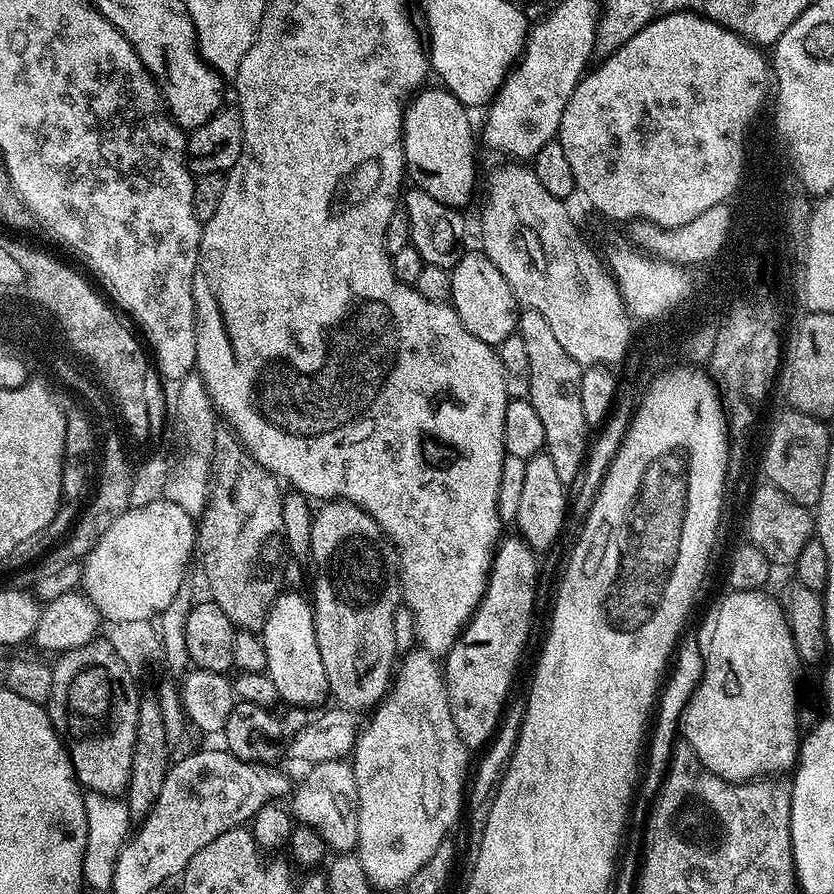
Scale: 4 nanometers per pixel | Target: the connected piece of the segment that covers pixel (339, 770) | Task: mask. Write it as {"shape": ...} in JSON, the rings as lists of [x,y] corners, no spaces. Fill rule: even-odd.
{"shape":[[[347,759],[323,761],[313,764],[307,769],[304,781],[295,785],[291,793],[290,812],[299,823],[315,828],[323,838],[325,845],[333,853],[348,854],[355,849],[358,838],[358,822],[356,821],[356,783],[354,770]]]}

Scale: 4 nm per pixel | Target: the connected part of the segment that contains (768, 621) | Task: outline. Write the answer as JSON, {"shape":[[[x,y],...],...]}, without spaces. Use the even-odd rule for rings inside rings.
{"shape":[[[764,590],[727,593],[728,597],[716,612],[708,644],[706,640],[704,673],[682,717],[683,739],[707,771],[731,784],[784,774],[787,768],[788,771],[795,769],[800,754],[802,732],[796,723],[796,683],[800,680],[802,661],[779,599],[766,593]]]}

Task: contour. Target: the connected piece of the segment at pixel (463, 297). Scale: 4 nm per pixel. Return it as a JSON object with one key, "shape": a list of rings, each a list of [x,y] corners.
{"shape":[[[465,251],[458,263],[450,269],[450,273],[452,278],[450,305],[457,312],[462,326],[470,334],[475,336],[475,338],[481,339],[484,343],[499,346],[503,340],[510,338],[517,331],[520,323],[520,312],[518,311],[516,296],[511,292],[511,288],[502,276],[501,271],[498,270],[498,267],[494,266],[494,262],[483,251]]]}

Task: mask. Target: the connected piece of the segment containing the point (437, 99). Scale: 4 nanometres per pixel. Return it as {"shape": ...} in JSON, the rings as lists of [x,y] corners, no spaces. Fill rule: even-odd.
{"shape":[[[424,86],[419,89],[407,101],[407,105],[404,110],[404,120],[403,120],[403,142],[404,142],[404,166],[406,169],[407,179],[411,181],[415,187],[426,190],[426,194],[430,194],[430,198],[438,198],[438,202],[442,202],[446,206],[460,210],[465,206],[463,204],[468,204],[472,200],[472,191],[476,188],[476,144],[478,148],[478,140],[472,137],[472,120],[470,117],[469,109],[464,107],[462,102],[458,102],[458,98],[454,98],[454,94],[450,94],[447,88],[443,86],[435,86],[436,88],[428,88],[429,86]]]}

